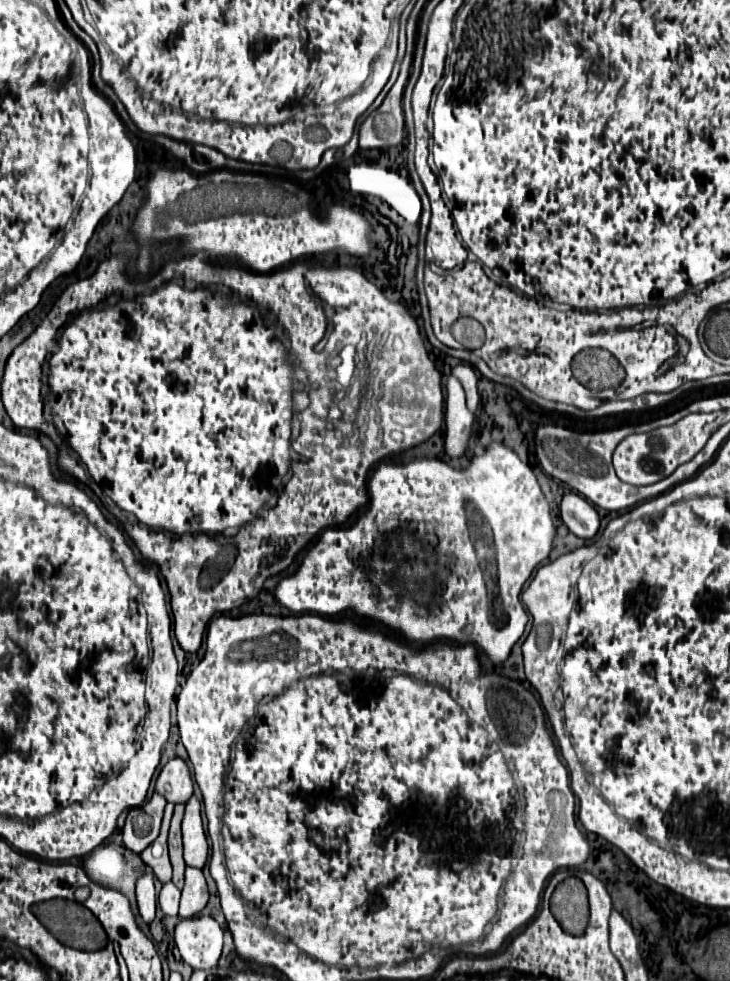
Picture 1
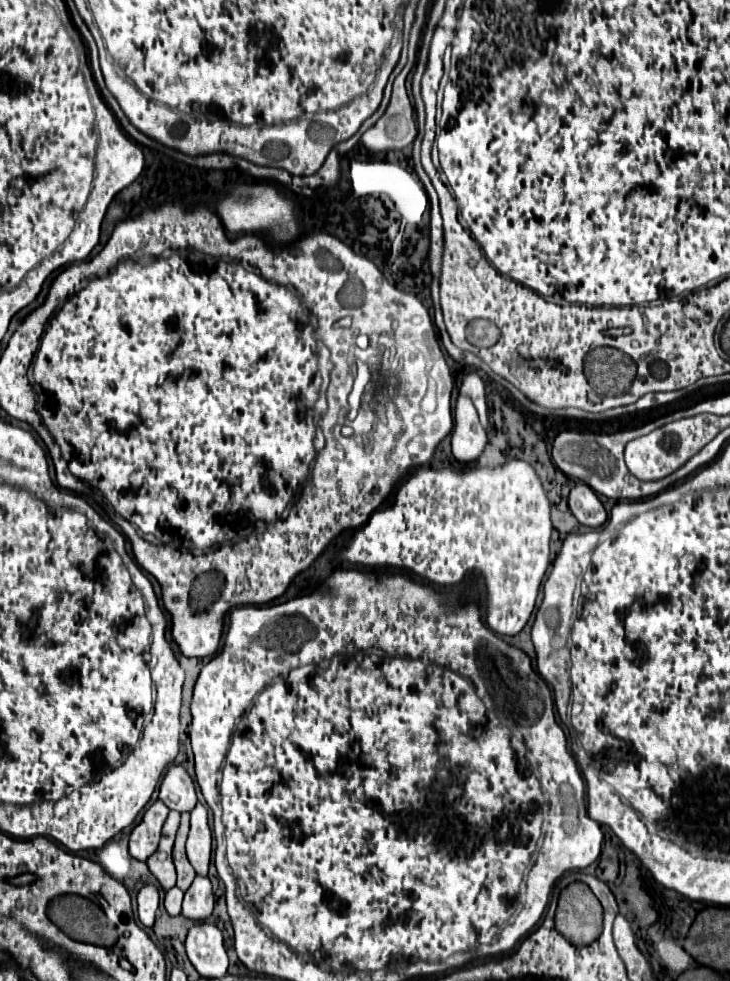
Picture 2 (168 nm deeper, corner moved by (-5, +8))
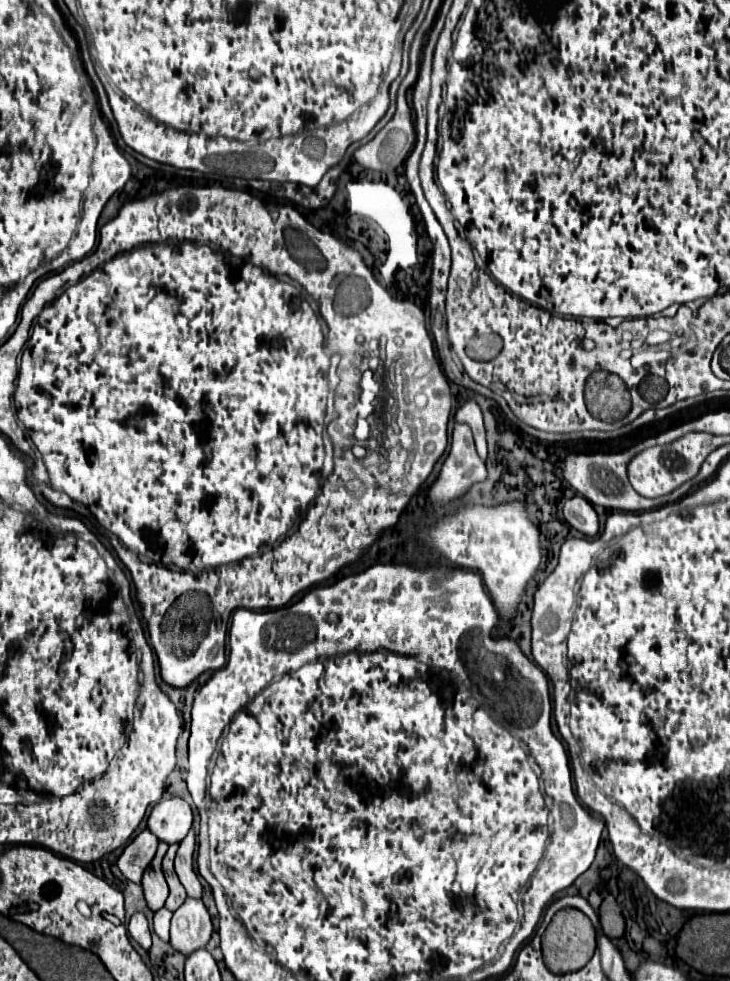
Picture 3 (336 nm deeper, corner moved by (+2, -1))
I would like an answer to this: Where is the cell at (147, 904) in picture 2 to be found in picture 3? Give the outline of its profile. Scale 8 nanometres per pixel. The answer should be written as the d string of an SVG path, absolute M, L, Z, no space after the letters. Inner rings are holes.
M136 912L130 922L128 922L128 932L130 936L142 946L142 948L150 948L150 926L148 926L148 920L144 916L144 912Z

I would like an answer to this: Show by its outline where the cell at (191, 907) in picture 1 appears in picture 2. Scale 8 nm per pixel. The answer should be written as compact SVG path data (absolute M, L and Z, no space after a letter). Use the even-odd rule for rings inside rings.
M195 877L193 885L185 891L183 899L183 911L181 915L191 921L205 921L211 917L215 905L211 881L207 877Z

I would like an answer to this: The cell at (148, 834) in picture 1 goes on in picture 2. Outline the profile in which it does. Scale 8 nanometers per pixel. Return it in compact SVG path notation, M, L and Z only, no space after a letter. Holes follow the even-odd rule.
M155 801L145 811L143 821L131 831L131 837L129 837L131 857L135 857L137 861L147 861L157 851L161 827L167 819L167 813L169 813L169 809L161 801Z

